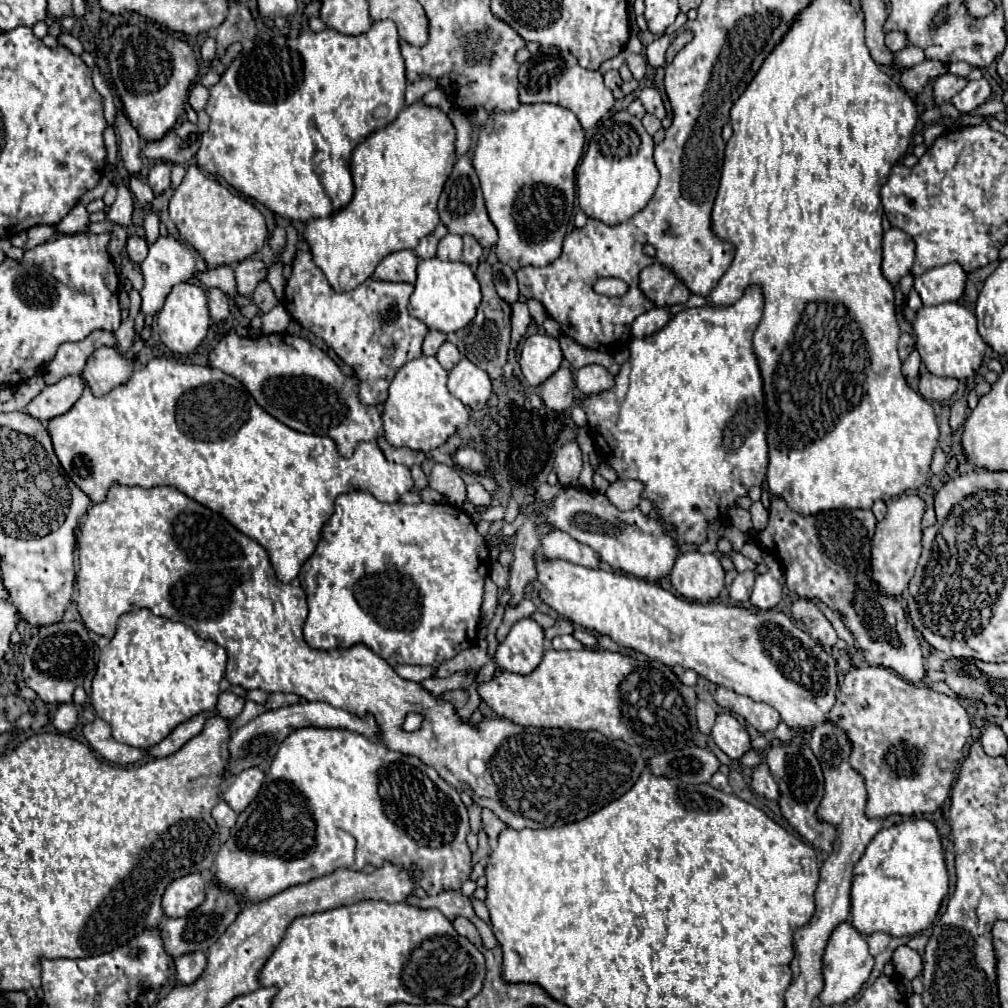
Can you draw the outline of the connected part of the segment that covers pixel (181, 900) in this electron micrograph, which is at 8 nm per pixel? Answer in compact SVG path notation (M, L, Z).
M189 873L175 879L163 895L163 911L167 917L185 917L205 901L205 879L199 873Z

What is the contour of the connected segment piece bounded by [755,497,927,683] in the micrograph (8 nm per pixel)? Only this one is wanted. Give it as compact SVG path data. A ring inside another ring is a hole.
M773 497L767 529L757 533L755 539L771 555L779 557L789 591L805 599L819 597L841 615L865 663L893 669L905 677L905 681L921 683L927 669L919 633L909 625L899 599L883 593L869 577L875 523L873 511L863 509L827 511L803 517L791 511L783 499Z

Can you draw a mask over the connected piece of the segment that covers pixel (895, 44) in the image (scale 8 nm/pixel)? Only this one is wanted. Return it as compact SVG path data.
M891 31L885 35L885 45L889 45L889 51L891 53L897 53L899 49L905 47L905 33L899 33L899 31Z

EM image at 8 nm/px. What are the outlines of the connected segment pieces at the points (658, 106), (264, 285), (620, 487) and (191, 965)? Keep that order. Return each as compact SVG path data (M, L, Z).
M651 87L643 89L643 91L639 93L639 99L641 99L643 107L645 107L649 113L653 113L657 119L663 119L663 117L665 117L665 105L663 105L661 93L659 93L657 89L651 89Z
M261 281L259 285L257 285L257 289L255 289L255 293L253 293L253 301L255 301L255 305L261 309L261 311L271 311L279 301L275 299L275 295L273 295L273 289L271 289L271 285L267 283L267 281Z
M629 479L629 481L615 481L607 489L605 497L609 497L609 503L615 505L617 509L629 511L629 509L637 507L637 503L641 501L641 489L643 489L643 483L633 481L633 479Z
M185 953L175 961L175 969L177 969L177 979L185 985L193 983L205 969L207 959L203 953Z

